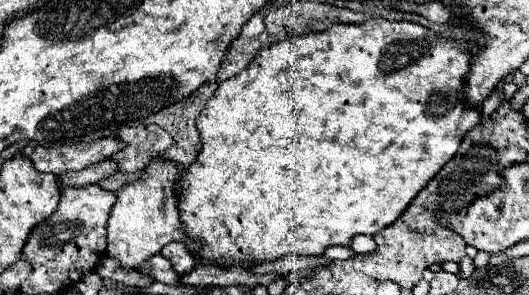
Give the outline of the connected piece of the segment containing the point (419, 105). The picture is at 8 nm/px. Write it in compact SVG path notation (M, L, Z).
M370 18L362 24L332 24L324 32L262 46L244 72L224 80L218 86L214 96L196 118L196 126L202 136L202 148L198 158L182 174L176 192L186 234L200 242L200 256L206 262L216 262L220 266L234 266L240 262L258 264L264 260L276 260L284 254L320 256L326 246L350 246L350 240L356 234L374 236L382 228L390 226L396 216L400 216L412 202L412 198L428 184L428 180L434 178L440 168L456 154L464 134L482 118L480 108L468 106L464 98L464 80L470 70L474 48L478 48L476 40L440 38L422 24L408 20L396 22L386 18Z

